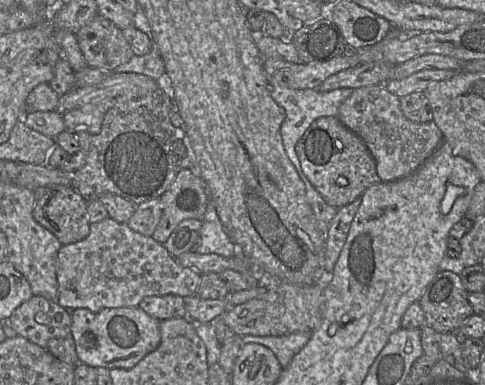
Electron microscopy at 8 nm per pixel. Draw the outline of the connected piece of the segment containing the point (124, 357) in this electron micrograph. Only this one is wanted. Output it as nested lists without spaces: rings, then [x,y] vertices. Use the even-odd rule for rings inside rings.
[[[139,306],[122,308],[105,308],[98,312],[78,308],[72,315],[71,333],[75,342],[79,362],[95,368],[121,368],[131,369],[138,364],[147,354],[158,348],[161,342],[160,322],[147,314]],[[86,333],[91,333],[93,340],[86,342]]]

